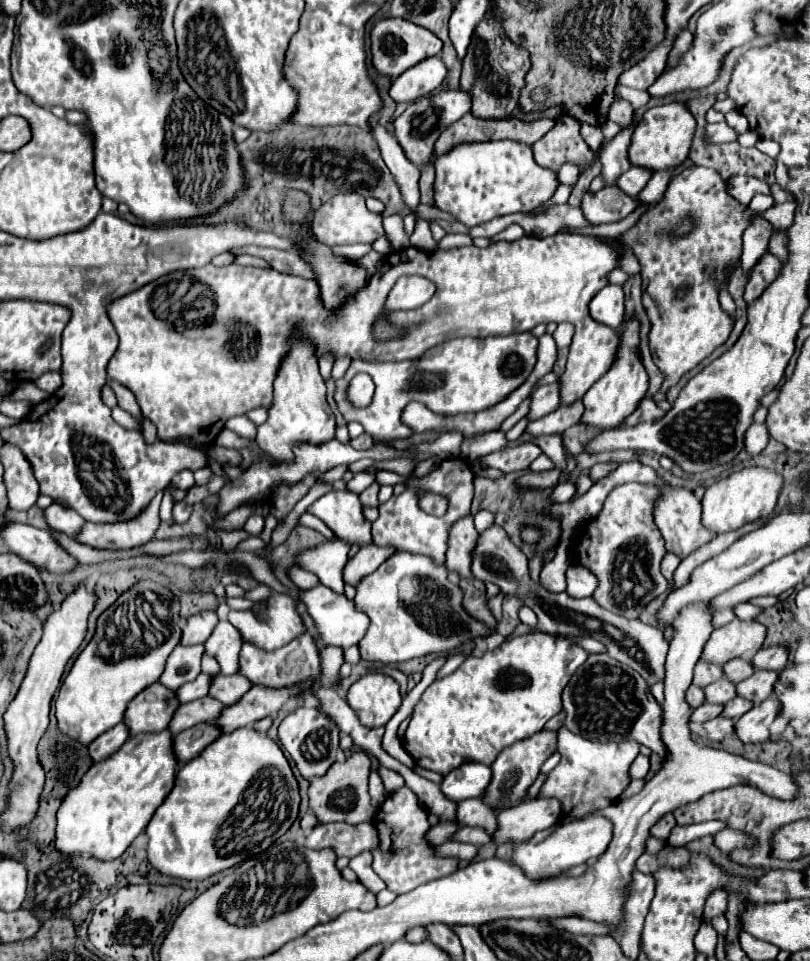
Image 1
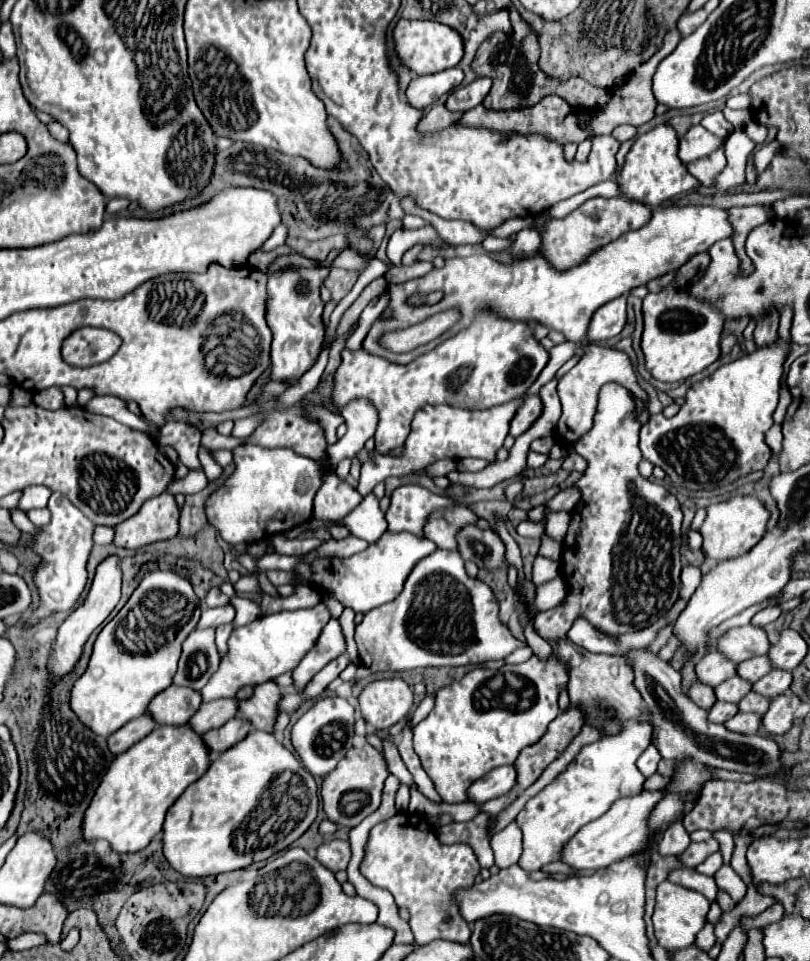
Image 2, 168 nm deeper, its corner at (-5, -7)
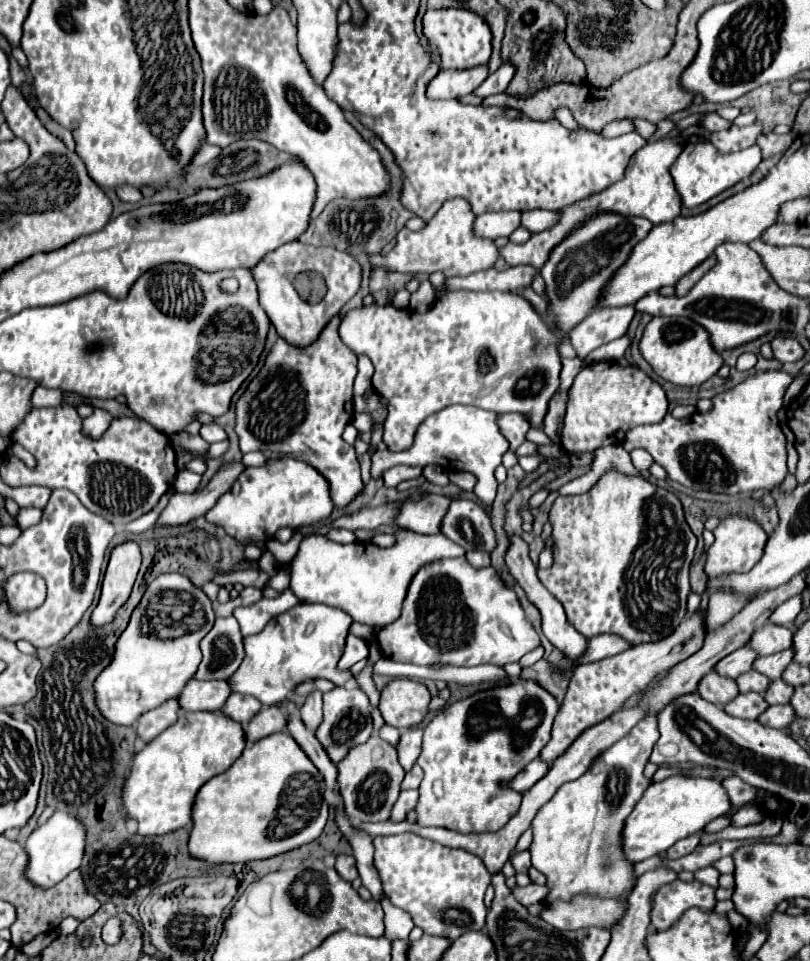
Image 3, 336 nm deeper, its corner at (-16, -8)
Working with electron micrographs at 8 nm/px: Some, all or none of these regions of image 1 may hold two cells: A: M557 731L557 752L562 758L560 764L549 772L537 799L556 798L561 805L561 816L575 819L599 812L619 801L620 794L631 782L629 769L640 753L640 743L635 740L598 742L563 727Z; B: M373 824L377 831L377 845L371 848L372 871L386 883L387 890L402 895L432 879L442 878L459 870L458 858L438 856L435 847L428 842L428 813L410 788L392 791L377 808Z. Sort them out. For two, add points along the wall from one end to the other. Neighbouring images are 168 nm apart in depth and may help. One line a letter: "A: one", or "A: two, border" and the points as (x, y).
A: one
B: one

